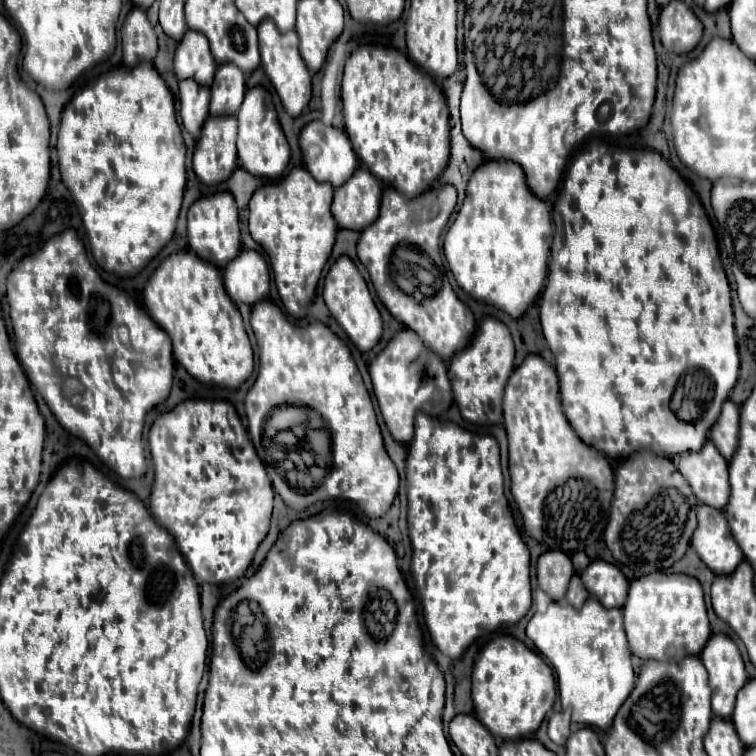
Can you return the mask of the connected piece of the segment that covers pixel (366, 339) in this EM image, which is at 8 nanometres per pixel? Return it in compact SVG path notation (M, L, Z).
M340 257L328 271L324 279L324 301L330 309L332 317L338 321L338 325L346 331L350 341L360 351L370 351L382 337L382 319L380 313L372 301L372 295L368 291L366 281L358 273L356 265L350 261L350 257Z

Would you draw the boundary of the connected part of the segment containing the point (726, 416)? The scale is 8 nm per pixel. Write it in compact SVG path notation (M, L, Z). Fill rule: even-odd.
M732 401L724 403L722 413L716 419L716 423L712 425L712 431L708 437L726 461L732 459L732 455L738 447L738 425L740 425L738 417L740 417L740 407L734 405Z

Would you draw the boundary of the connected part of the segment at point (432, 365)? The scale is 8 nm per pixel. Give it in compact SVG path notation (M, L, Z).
M402 329L400 333L396 333L382 349L382 353L370 363L370 377L382 419L390 435L398 443L412 441L416 411L432 409L432 417L438 417L452 405L452 389L448 383L444 361L428 351L422 339L410 329Z

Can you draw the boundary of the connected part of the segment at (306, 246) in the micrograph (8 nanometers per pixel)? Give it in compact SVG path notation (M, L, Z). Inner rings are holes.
M294 167L280 183L270 183L270 185L260 187L252 195L250 205L248 205L250 207L250 217L248 217L250 235L268 255L284 309L294 319L302 319L306 315L308 305L312 303L318 279L322 275L322 269L334 247L334 237L336 237L338 227L330 213L332 195L334 195L334 187L330 183L316 183L316 179L312 179L312 175L304 167Z

